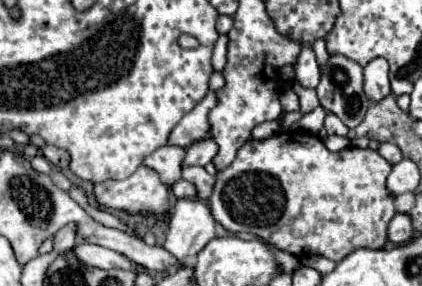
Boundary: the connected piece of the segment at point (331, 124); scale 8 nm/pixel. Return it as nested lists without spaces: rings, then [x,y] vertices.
[[[326,113],[324,127],[326,127],[328,135],[346,135],[348,133],[348,127],[334,113]]]

